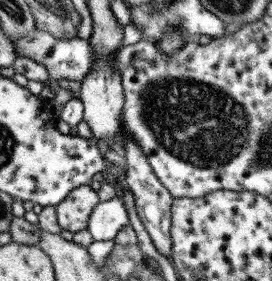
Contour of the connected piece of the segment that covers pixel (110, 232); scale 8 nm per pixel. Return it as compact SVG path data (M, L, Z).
M117 195L107 201L101 201L90 214L87 230L94 241L110 241L129 223L122 196Z

